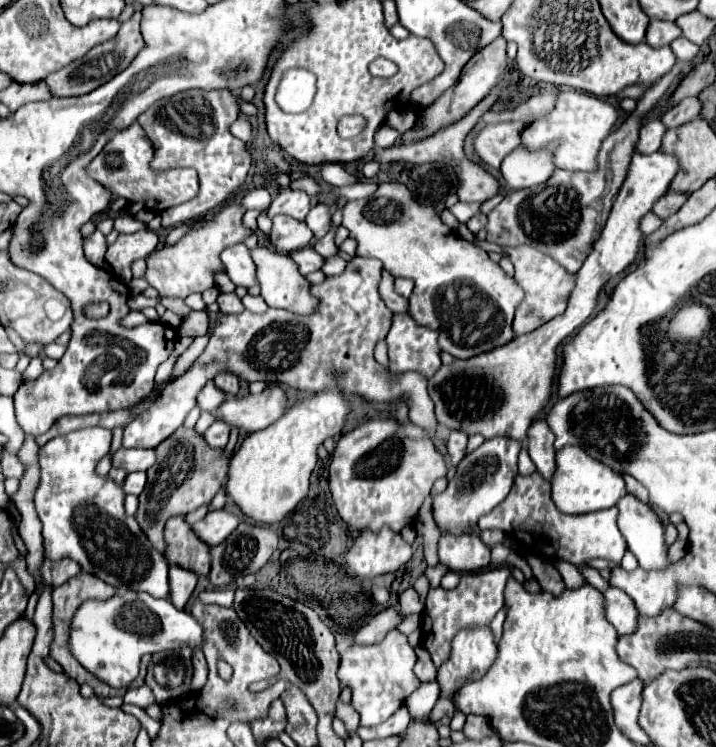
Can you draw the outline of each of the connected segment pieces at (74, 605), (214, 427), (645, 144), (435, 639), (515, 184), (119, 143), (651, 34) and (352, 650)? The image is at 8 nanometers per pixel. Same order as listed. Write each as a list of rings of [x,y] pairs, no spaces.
[[[80,573],[80,575],[72,577],[70,581],[66,581],[64,585],[60,585],[60,587],[56,587],[56,589],[52,591],[52,599],[54,599],[54,643],[52,643],[52,647],[50,647],[50,657],[54,657],[54,659],[64,667],[64,671],[66,671],[74,681],[78,681],[78,683],[100,683],[100,681],[74,659],[74,655],[72,655],[72,651],[70,651],[70,647],[68,647],[68,635],[70,635],[72,617],[74,617],[74,613],[78,611],[78,607],[80,607],[84,601],[88,601],[88,599],[102,599],[102,601],[106,601],[106,599],[114,597],[116,591],[118,591],[116,587],[104,583],[102,579],[98,579],[98,577],[90,575],[90,573]]]
[[[214,421],[206,429],[204,439],[212,449],[222,449],[228,443],[228,435],[230,435],[230,427],[226,427],[226,423],[222,423],[222,421]]]
[[[650,119],[646,125],[642,125],[636,151],[638,151],[638,153],[646,153],[646,155],[658,151],[660,145],[662,145],[664,133],[666,133],[664,123],[662,123],[660,119]]]
[[[496,567],[496,569],[484,569],[476,573],[464,573],[460,577],[460,583],[456,589],[430,589],[426,597],[424,607],[424,623],[422,623],[422,635],[432,635],[432,639],[422,639],[422,645],[430,653],[436,667],[440,667],[446,661],[446,655],[450,653],[450,639],[464,627],[472,625],[488,625],[494,615],[504,607],[504,587],[506,581],[512,577],[508,567]]]
[[[516,147],[502,161],[502,177],[508,189],[528,189],[540,183],[546,183],[554,173],[554,163],[546,151],[522,151]]]
[[[132,123],[126,131],[120,131],[100,155],[86,167],[86,173],[100,181],[114,197],[124,197],[130,203],[144,203],[150,211],[164,211],[174,205],[190,201],[198,193],[198,175],[194,169],[168,169],[154,171],[150,161],[154,157],[154,149],[150,139],[146,137],[140,123]]]
[[[650,21],[646,31],[646,43],[650,47],[664,47],[670,45],[674,39],[682,35],[682,29],[676,23],[662,23],[662,21]]]
[[[390,631],[380,643],[374,645],[352,645],[340,657],[338,679],[342,685],[352,689],[352,705],[360,713],[360,725],[374,727],[384,723],[404,699],[420,685],[412,667],[416,663],[416,653],[408,645],[406,635],[400,631]]]

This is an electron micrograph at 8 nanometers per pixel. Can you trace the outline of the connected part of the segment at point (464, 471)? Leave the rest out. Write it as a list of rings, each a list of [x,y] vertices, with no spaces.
[[[494,437],[484,441],[476,451],[468,453],[462,463],[456,467],[456,477],[448,483],[448,489],[442,495],[434,497],[434,521],[444,533],[460,535],[468,525],[476,523],[480,515],[490,513],[512,489],[518,475],[518,453],[522,443],[510,437]]]

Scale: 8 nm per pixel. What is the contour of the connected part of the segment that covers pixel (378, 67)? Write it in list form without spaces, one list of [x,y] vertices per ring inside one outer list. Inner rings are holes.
[[[376,59],[376,61],[372,61],[372,67],[370,67],[370,73],[376,77],[390,77],[396,71],[398,71],[398,67],[388,59]]]

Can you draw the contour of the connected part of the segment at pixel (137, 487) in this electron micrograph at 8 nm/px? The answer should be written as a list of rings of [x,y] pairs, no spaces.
[[[138,471],[138,473],[128,473],[126,481],[124,481],[124,491],[126,493],[132,493],[132,495],[140,495],[146,487],[146,473]]]

